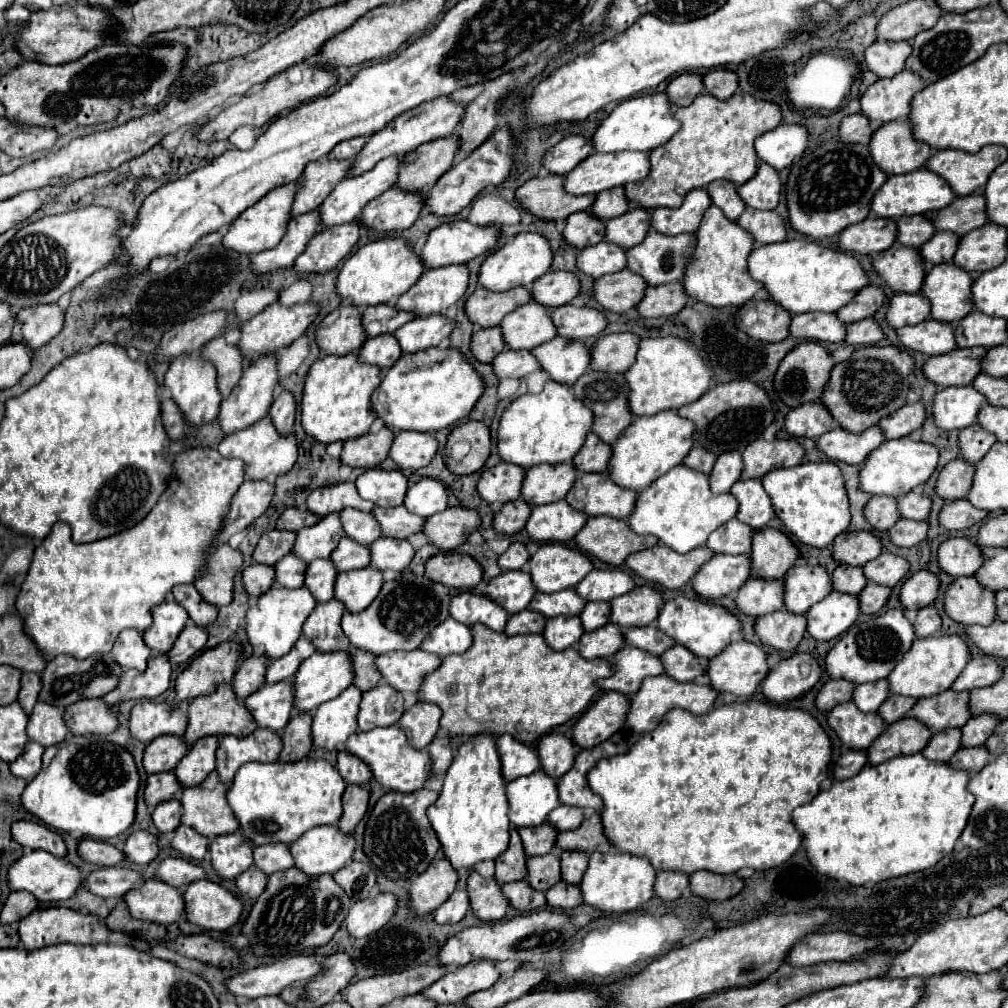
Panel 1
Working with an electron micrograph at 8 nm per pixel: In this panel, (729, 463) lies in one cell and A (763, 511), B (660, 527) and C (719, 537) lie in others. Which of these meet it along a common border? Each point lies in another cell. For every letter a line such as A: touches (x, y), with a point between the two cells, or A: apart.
A: touches (733, 483)
B: touches (712, 490)
C: apart

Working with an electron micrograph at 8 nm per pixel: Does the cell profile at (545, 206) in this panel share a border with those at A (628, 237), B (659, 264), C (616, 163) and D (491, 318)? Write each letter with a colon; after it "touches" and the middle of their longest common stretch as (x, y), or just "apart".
A: apart
B: apart
C: touches (574, 194)
D: apart

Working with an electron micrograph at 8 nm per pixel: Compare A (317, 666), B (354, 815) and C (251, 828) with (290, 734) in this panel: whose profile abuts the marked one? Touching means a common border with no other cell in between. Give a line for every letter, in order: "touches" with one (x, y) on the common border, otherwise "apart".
A: touches (303, 711)
B: apart
C: touches (292, 761)

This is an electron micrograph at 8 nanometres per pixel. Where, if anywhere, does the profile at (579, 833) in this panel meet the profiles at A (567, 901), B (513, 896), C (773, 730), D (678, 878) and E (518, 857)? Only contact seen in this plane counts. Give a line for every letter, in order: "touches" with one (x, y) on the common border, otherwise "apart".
A: apart
B: apart
C: touches (604, 831)
D: apart
E: apart

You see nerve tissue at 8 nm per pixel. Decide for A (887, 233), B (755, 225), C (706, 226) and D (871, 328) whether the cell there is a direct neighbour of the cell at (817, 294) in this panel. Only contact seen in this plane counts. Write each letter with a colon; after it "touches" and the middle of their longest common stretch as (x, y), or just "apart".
A: touches (844, 250)
B: touches (771, 243)
C: touches (748, 269)
D: apart

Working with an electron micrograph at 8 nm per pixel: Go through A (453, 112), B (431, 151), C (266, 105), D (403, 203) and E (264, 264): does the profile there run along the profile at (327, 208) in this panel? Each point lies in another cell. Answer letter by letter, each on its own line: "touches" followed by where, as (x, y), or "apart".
A: touches (375, 165)
B: touches (399, 169)
C: apart
D: touches (373, 199)
E: touches (320, 218)

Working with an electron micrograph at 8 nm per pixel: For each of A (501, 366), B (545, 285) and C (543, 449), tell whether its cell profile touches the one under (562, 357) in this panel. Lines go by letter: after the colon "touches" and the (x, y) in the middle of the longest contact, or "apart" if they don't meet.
A: touches (536, 359)
B: apart
C: touches (560, 382)

